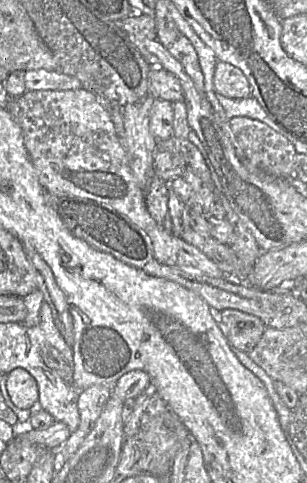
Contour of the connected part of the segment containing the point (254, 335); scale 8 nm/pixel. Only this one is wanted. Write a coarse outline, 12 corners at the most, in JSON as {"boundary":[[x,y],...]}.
{"boundary":[[225,309],[215,319],[228,342],[245,353],[266,329],[260,318]]}

